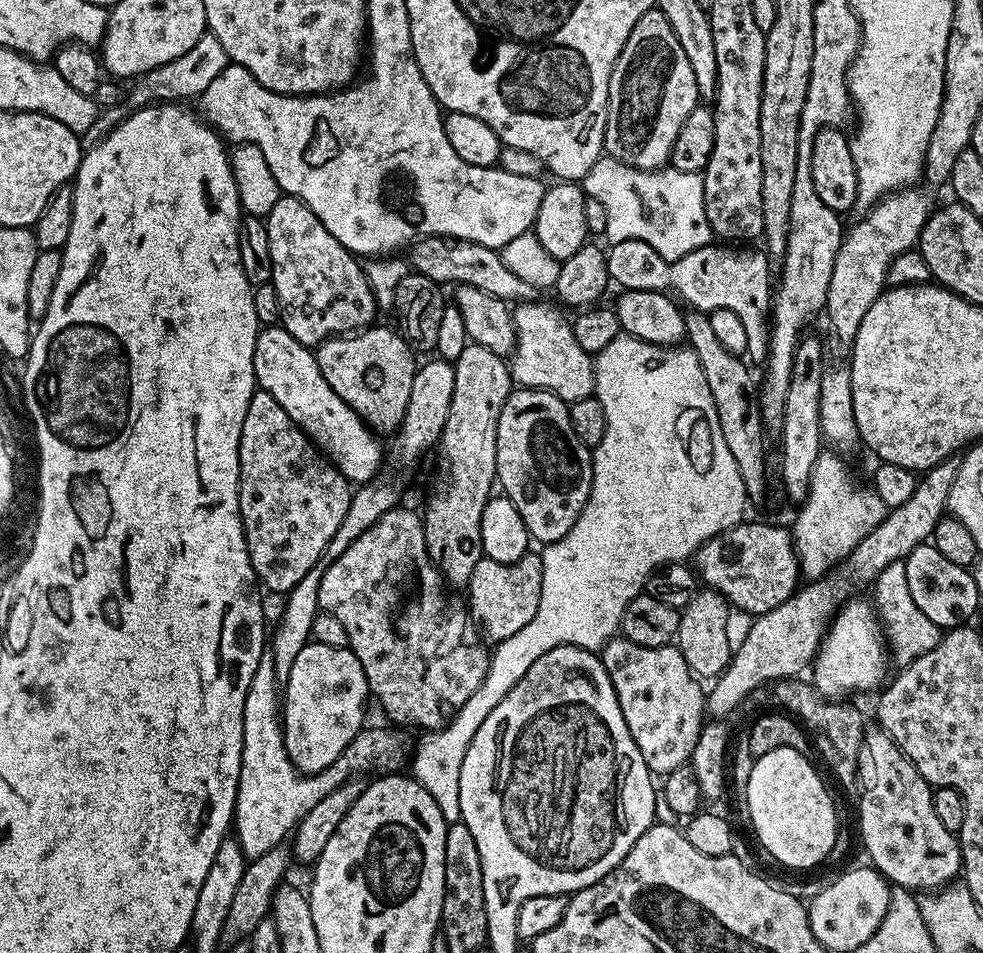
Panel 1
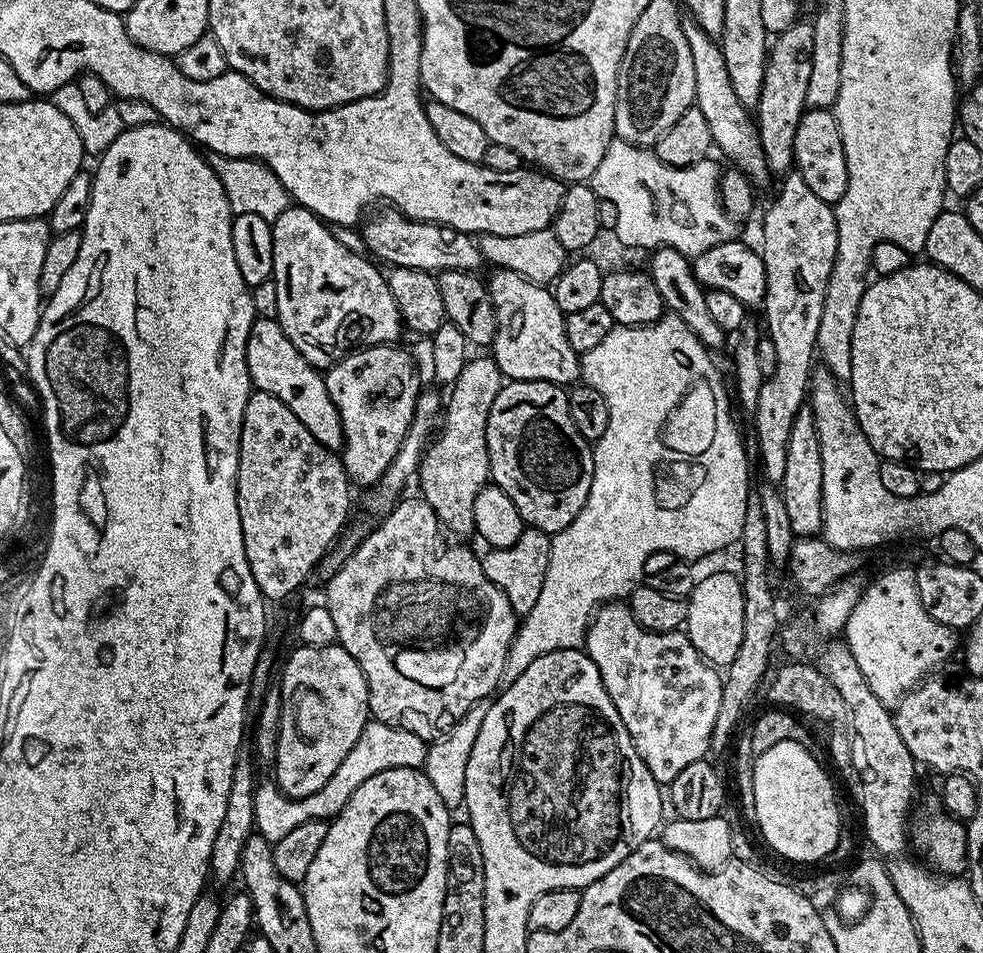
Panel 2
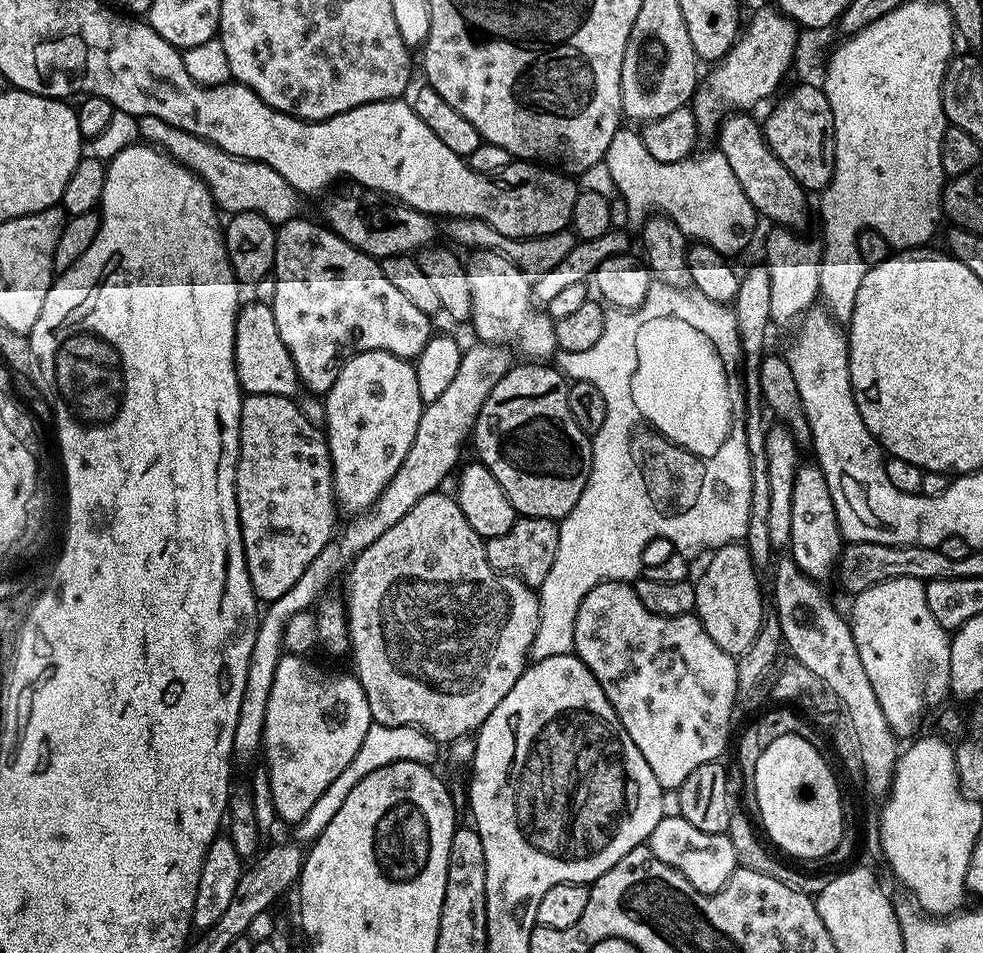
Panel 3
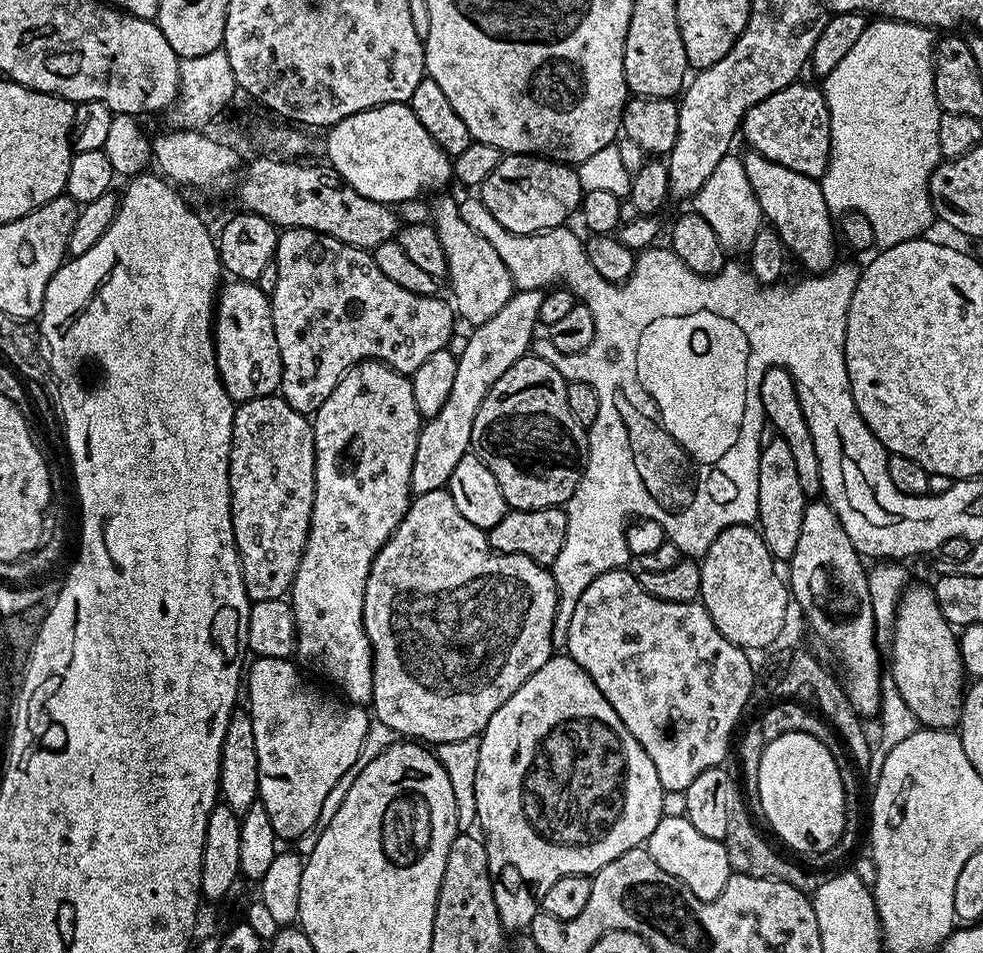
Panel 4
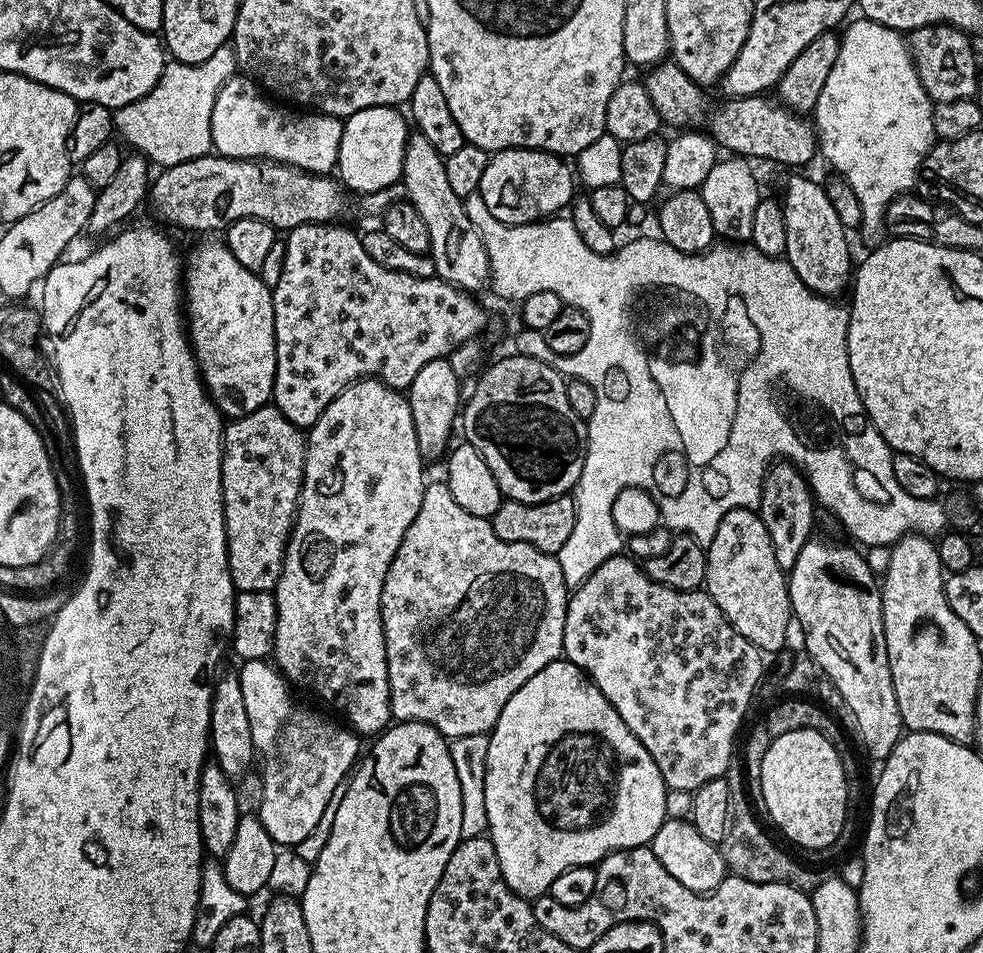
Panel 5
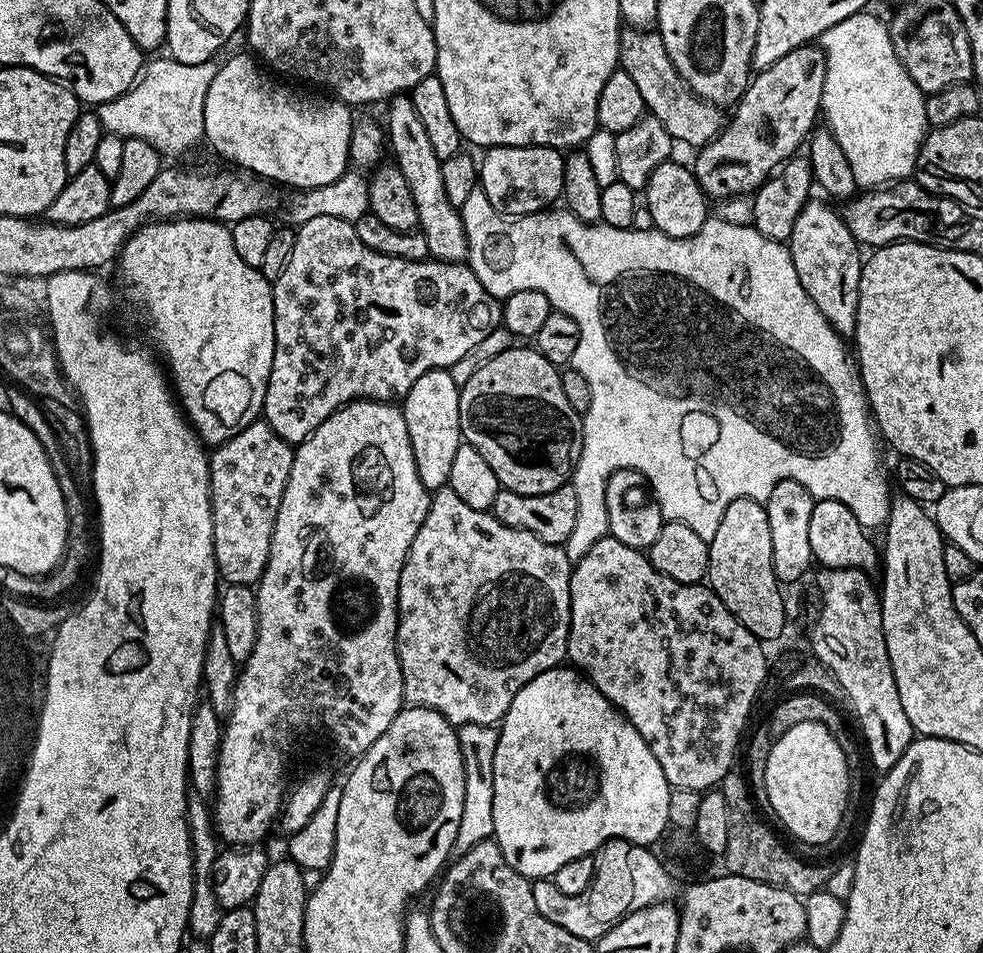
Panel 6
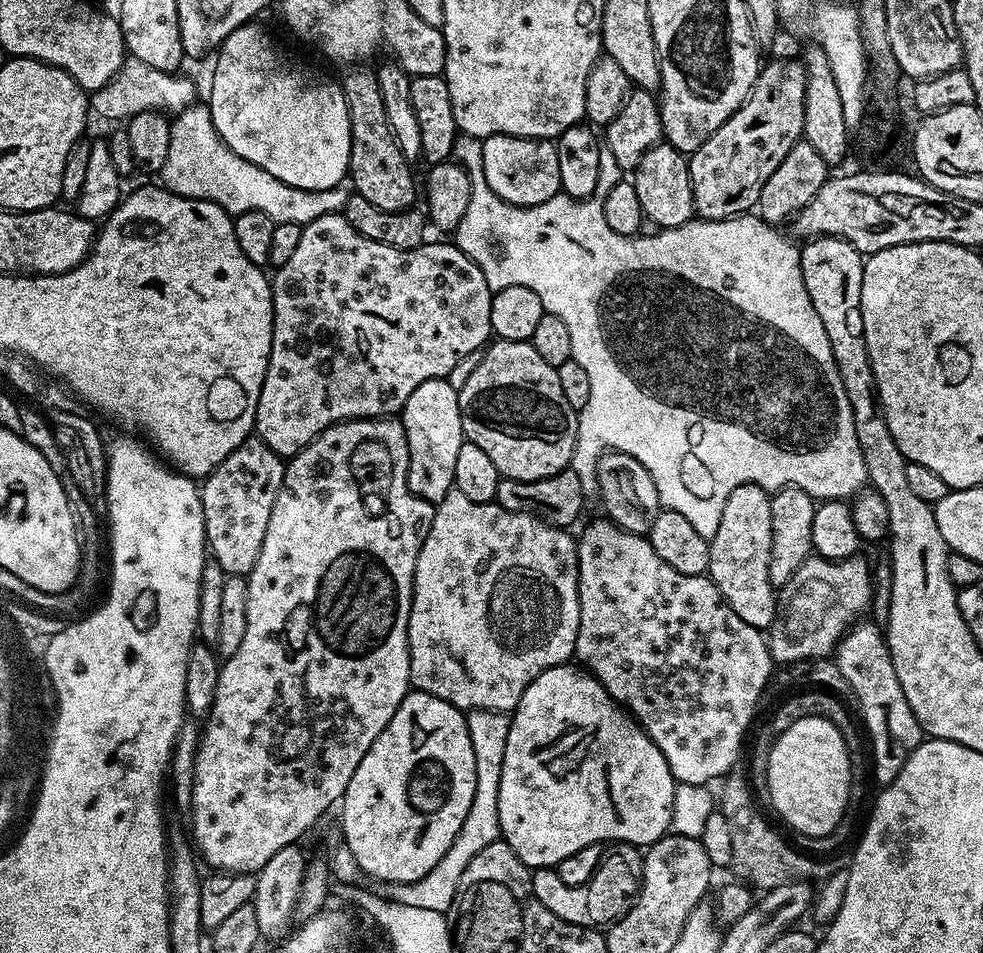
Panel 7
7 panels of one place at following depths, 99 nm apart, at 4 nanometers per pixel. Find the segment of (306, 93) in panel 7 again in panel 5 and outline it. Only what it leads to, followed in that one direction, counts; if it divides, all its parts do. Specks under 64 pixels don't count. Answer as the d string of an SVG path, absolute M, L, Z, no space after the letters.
M231 76L214 100L214 114L210 118L213 149L235 160L274 160L277 164L292 164L307 172L331 173L340 162L344 120L319 110L301 114L279 106L284 107L265 95L251 76Z

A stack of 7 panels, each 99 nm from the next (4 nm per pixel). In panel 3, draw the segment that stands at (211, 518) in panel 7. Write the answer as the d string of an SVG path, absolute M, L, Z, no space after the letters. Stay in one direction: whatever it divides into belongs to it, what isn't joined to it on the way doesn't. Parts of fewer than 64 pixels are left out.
M251 394L240 405L240 453L236 459L236 509L244 543L244 561L252 592L269 604L286 594L310 562L337 531L336 491L332 488L332 459L325 433L304 416L295 399L274 394Z

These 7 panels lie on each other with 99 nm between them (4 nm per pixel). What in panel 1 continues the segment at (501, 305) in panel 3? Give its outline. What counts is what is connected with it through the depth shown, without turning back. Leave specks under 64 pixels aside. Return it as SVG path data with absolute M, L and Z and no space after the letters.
M524 302L515 309L516 317L516 348L510 357L510 371L512 379L521 388L541 388L547 392L553 392L556 397L571 406L576 400L581 400L593 395L596 390L596 365L593 353L582 350L574 339L569 317L564 317L559 312L559 307L551 308L548 304L536 304L537 302Z

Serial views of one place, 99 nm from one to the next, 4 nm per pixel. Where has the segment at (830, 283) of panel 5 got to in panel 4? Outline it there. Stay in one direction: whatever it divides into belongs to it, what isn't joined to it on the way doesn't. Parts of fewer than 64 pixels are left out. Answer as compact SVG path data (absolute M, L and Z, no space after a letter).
M748 150L745 153L742 159L746 178L750 180L750 190L754 190L758 198L763 219L775 228L785 249L791 255L792 252L796 255L796 260L805 268L805 273L819 274L828 271L838 260L838 228L834 223L834 213L826 206L819 180L794 174L794 170L778 166L778 162L770 162L757 152Z

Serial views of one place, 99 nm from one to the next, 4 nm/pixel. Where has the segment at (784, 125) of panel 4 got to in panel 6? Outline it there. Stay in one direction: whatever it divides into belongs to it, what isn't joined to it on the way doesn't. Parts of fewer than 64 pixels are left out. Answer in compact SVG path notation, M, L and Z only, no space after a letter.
M625 27L620 34L619 67L638 85L647 115L658 118L677 145L689 144L692 150L699 150L725 128L721 105L709 102L688 87L674 62L670 62L659 31Z

